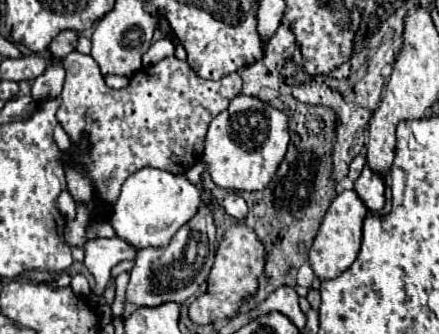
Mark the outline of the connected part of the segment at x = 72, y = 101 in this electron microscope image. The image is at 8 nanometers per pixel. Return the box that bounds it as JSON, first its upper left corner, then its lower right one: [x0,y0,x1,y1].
[56,52,242,216]

